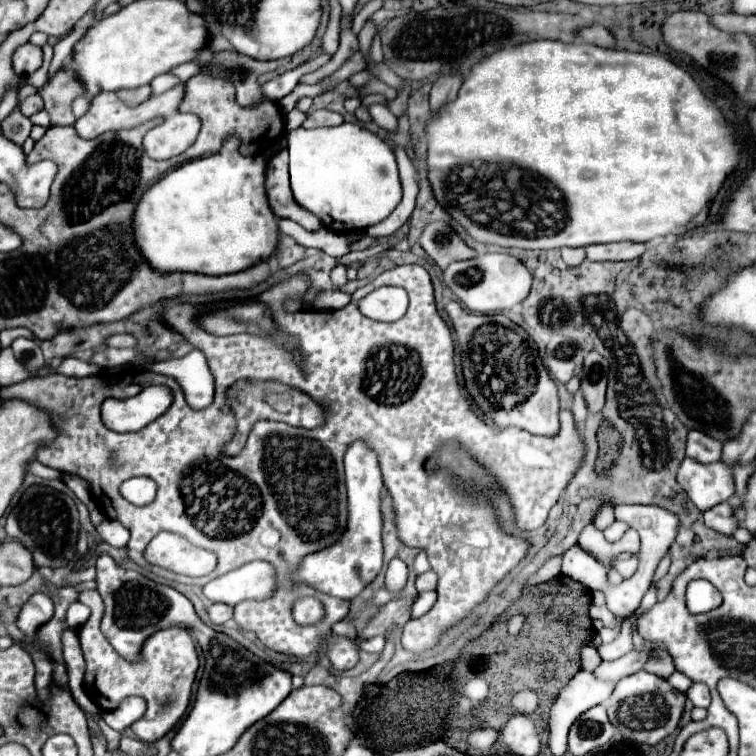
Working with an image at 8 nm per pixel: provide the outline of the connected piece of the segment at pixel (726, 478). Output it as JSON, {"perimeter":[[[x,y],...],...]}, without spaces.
{"perimeter":[[[685,457],[677,473],[677,483],[699,511],[707,511],[735,495],[733,473],[721,461],[701,465]]]}

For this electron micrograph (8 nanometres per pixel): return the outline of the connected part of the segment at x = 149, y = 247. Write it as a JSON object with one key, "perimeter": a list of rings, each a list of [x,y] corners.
{"perimeter":[[[227,137],[219,153],[189,161],[161,181],[151,185],[133,217],[135,243],[145,259],[157,271],[197,271],[205,275],[227,275],[245,271],[261,261],[267,261],[279,243],[279,219],[273,217],[265,193],[265,169],[263,157],[243,157],[237,151],[237,137]]]}

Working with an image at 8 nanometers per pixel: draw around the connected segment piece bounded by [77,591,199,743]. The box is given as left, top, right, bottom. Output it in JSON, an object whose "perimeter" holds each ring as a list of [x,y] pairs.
{"perimeter":[[[81,591],[79,603],[87,605],[91,609],[91,617],[81,625],[77,631],[83,657],[87,663],[85,671],[85,687],[93,695],[95,703],[101,705],[101,709],[113,711],[117,705],[129,697],[139,695],[147,701],[147,711],[143,719],[135,721],[131,725],[133,733],[142,741],[152,743],[160,739],[181,719],[181,715],[187,711],[189,699],[191,699],[191,687],[195,681],[195,673],[199,669],[199,659],[195,651],[195,643],[191,635],[181,627],[169,627],[153,633],[143,647],[143,653],[137,661],[125,661],[105,639],[105,635],[99,629],[101,617],[103,617],[103,601],[97,591]]]}

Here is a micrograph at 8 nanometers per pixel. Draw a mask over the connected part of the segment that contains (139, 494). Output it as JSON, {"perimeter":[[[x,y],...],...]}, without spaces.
{"perimeter":[[[131,477],[121,485],[121,495],[133,505],[149,505],[155,499],[157,485],[149,477]]]}

